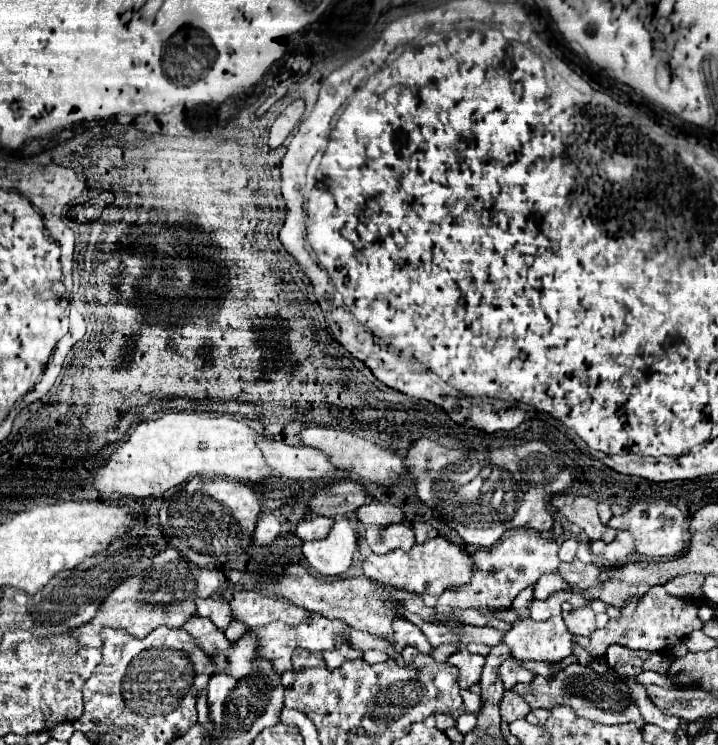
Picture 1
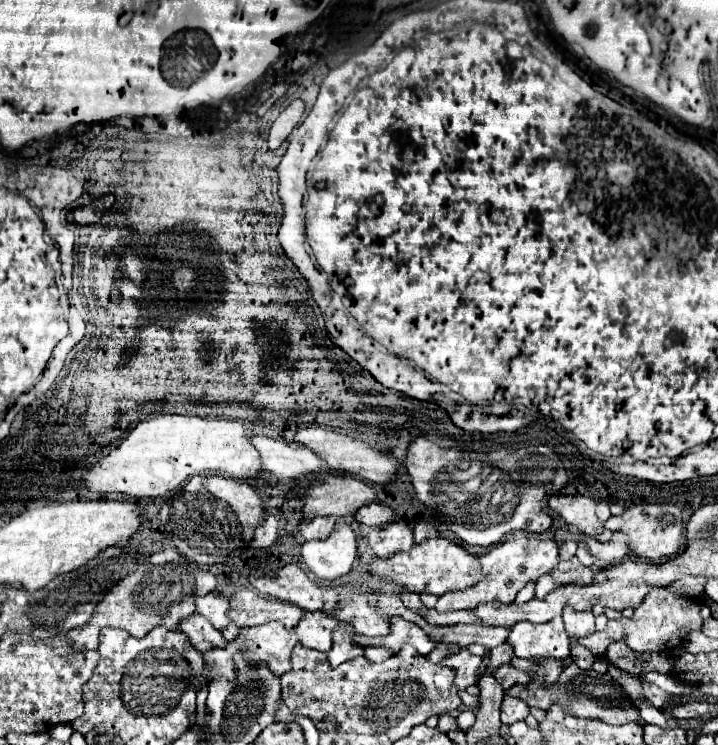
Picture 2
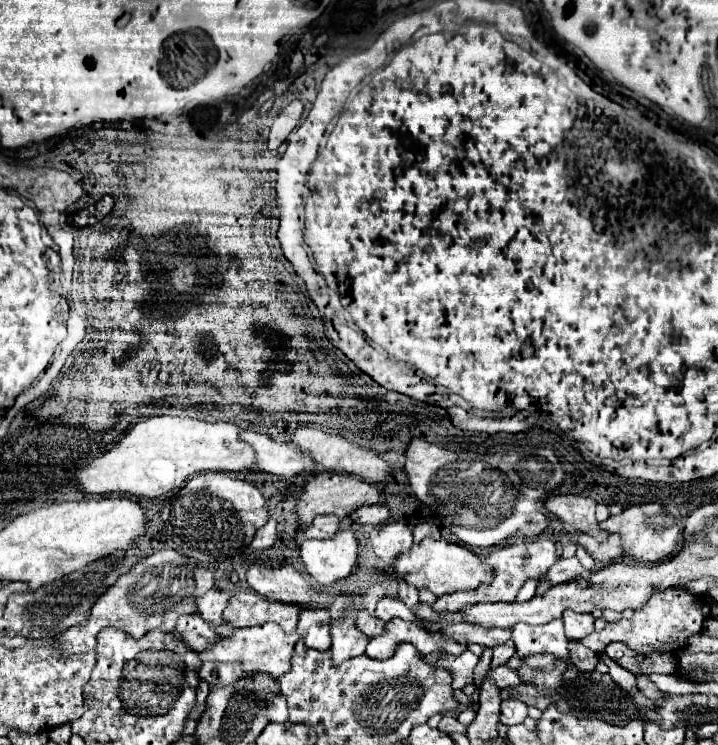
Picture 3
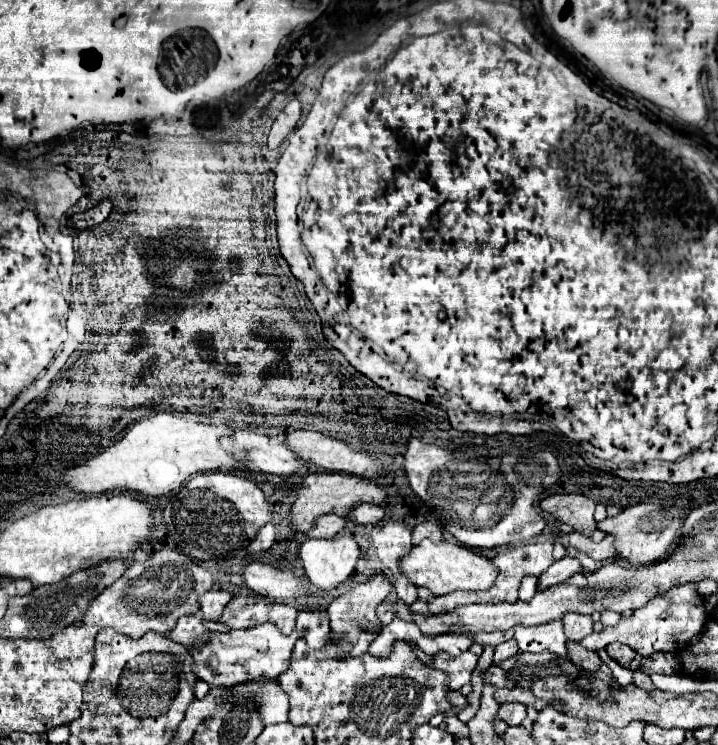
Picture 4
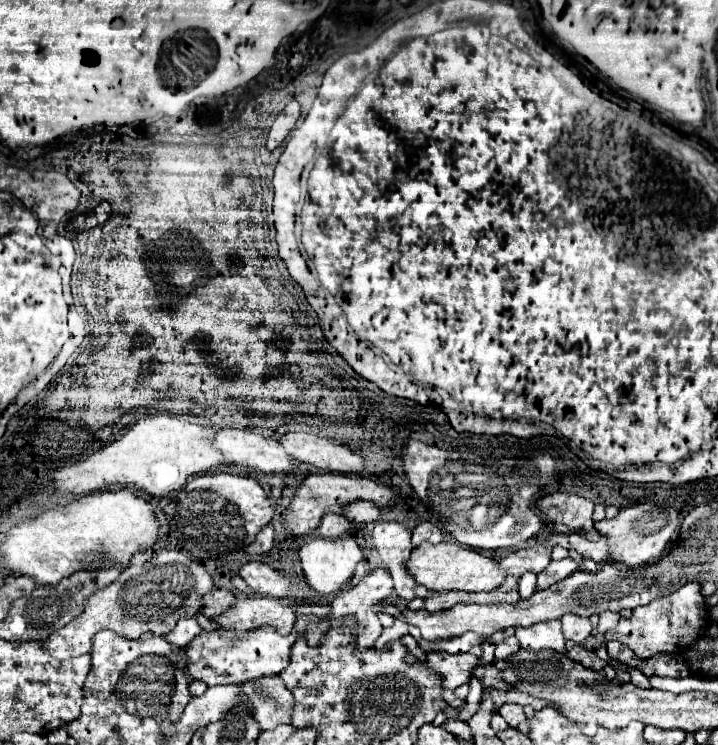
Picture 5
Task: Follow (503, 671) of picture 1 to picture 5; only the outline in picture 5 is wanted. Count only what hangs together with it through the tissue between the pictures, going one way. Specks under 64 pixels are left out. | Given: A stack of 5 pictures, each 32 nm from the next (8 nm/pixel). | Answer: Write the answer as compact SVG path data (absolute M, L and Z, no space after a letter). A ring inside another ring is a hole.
M476 666L476 672L472 672L472 676L478 676L484 686L492 686L492 688L498 688L498 690L512 688L498 674L500 674L500 670L496 666L484 666L484 668L482 666Z

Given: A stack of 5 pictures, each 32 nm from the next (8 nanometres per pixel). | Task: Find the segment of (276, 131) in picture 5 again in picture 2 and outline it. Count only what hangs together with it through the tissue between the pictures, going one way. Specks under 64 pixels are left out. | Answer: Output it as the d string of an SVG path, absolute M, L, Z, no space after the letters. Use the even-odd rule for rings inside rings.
M294 100L294 102L274 120L274 124L272 124L272 128L270 128L270 138L268 138L268 146L270 146L272 150L276 150L276 148L288 138L288 134L290 134L290 132L296 128L296 124L300 122L302 114L304 114L304 102L302 102L302 100Z

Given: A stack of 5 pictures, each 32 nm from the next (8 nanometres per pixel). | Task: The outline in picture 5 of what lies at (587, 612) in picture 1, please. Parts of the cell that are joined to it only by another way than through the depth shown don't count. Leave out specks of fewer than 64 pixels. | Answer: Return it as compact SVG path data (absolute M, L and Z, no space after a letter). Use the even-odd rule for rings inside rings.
M564 614L560 618L560 622L562 622L562 632L564 632L566 640L572 640L576 644L582 644L582 640L592 634L590 618L576 616L576 614Z

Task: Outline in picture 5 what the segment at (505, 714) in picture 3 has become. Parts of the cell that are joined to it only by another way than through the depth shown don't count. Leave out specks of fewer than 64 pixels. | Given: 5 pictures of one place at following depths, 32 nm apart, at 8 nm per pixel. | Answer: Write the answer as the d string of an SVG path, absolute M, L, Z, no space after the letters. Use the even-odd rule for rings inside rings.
M504 704L498 714L508 722L508 726L516 728L522 720L526 720L526 714L524 714L524 706L520 704Z

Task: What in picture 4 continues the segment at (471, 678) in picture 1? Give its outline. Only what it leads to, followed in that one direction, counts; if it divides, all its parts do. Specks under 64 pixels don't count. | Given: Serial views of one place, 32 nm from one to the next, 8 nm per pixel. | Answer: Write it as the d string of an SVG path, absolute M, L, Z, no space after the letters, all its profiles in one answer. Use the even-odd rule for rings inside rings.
M470 650L460 654L460 656L450 656L446 652L438 652L434 656L432 668L448 672L450 690L460 690L464 684L470 684L470 678L472 678L472 672L476 668L476 662L478 662L478 656L472 654Z

